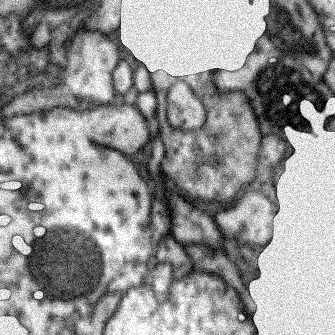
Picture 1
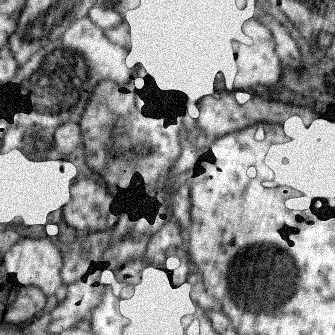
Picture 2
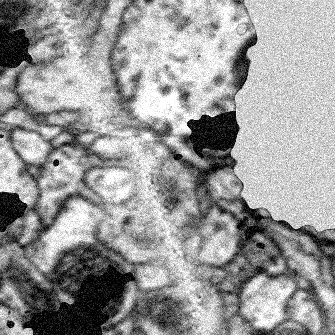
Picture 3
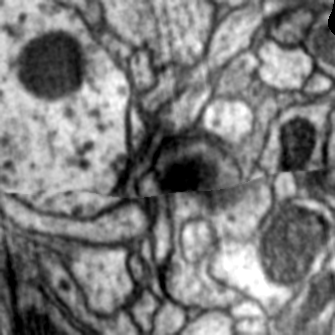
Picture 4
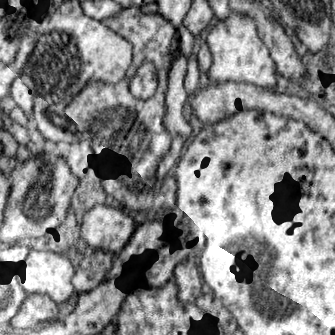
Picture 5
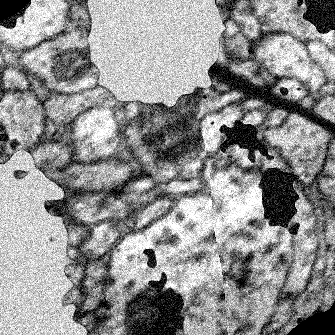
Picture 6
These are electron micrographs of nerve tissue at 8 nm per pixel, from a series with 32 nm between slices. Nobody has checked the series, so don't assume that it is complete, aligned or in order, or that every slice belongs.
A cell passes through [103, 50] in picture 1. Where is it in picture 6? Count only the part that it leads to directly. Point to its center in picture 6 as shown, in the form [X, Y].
[300, 141]

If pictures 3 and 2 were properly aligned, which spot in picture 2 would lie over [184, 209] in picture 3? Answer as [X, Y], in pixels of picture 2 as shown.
[119, 178]

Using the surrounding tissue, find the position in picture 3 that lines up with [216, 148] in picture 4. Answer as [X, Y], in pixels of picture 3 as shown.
[188, 224]

